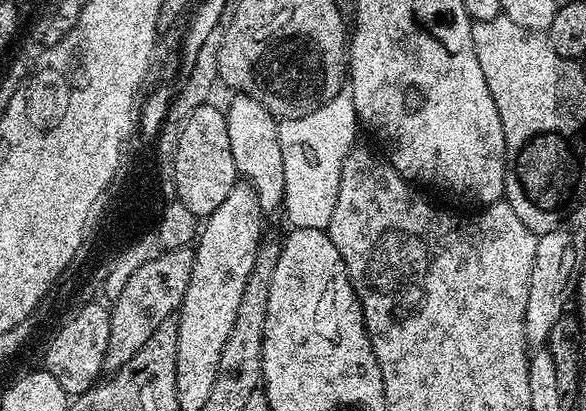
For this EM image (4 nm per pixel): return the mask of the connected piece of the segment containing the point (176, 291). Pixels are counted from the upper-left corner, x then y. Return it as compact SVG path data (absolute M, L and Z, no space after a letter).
M191 247L181 249L160 250L153 261L145 261L129 281L125 281L125 289L110 304L109 310L109 345L105 345L103 371L110 373L121 369L125 361L149 341L149 336L161 325L161 321L172 318L183 303L185 293L189 289L189 277L193 273L195 253Z

